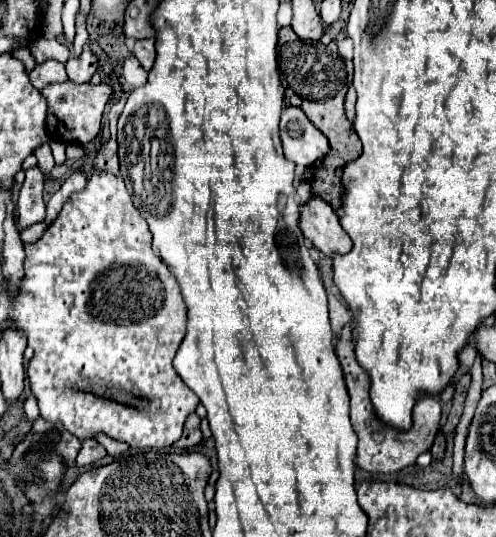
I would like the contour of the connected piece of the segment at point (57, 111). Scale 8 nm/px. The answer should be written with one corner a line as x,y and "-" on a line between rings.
64,81
64,83
48,85
46,89
42,89
42,97
48,101
46,131
50,139
56,139
60,143
76,143
76,145
90,143
100,133
102,113
110,95
112,95
112,87
108,83
74,85
72,81

